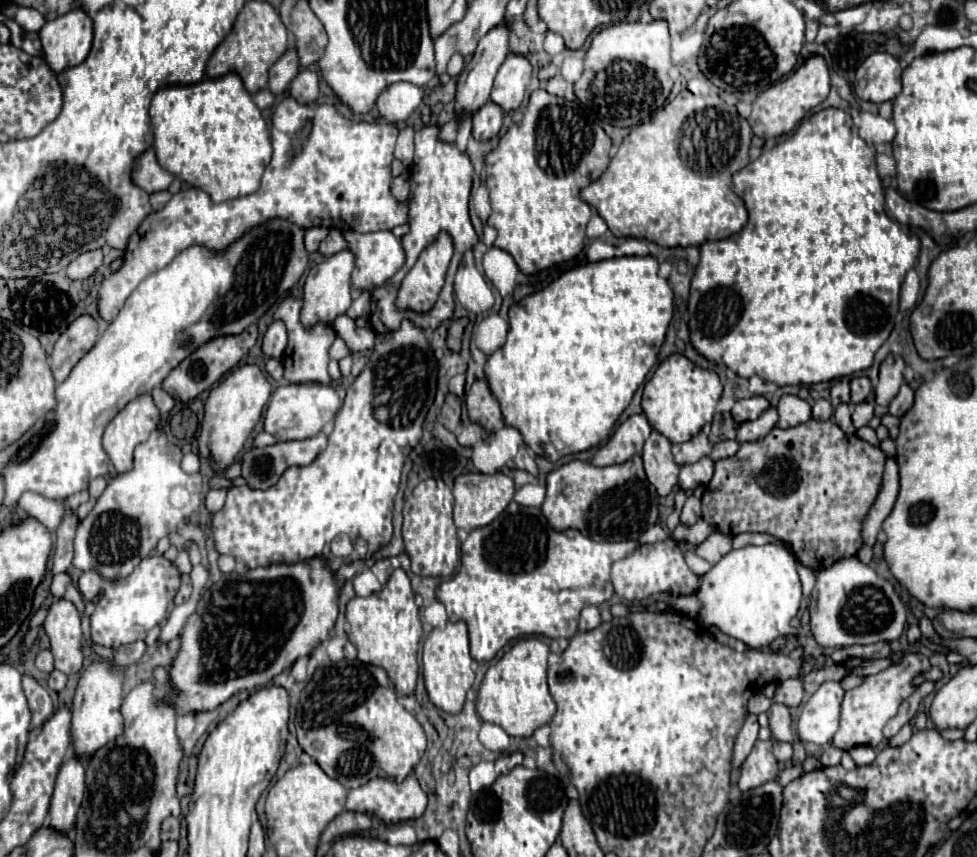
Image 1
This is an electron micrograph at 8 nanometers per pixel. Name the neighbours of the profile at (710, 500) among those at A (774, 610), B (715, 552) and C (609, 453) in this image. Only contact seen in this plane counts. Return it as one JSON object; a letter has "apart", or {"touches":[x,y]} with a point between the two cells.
{"A":{"touches":[792,554]},"B":{"touches":[723,533]},"C":"apart"}

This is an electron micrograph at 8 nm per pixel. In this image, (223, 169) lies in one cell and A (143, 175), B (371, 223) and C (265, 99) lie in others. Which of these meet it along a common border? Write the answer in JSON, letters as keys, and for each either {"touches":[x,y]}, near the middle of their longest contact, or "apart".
{"A":{"touches":[160,164]},"B":{"touches":[244,194]},"C":{"touches":[255,102]}}

